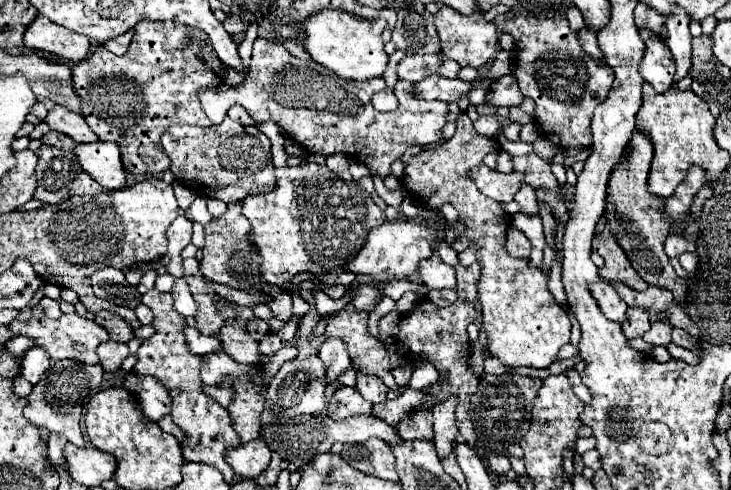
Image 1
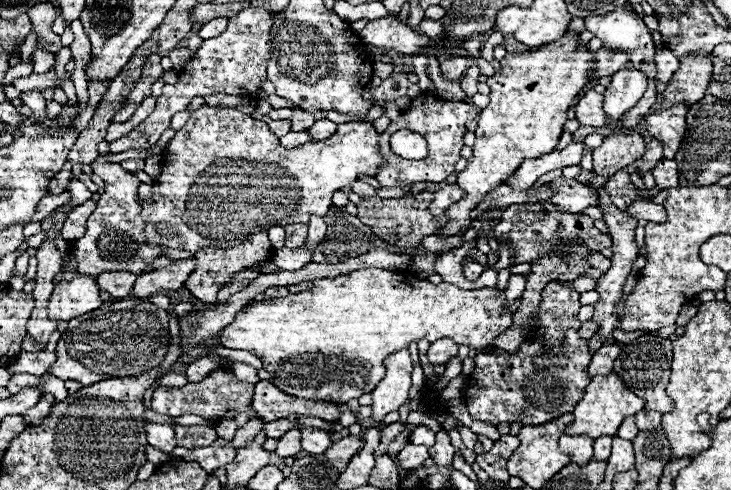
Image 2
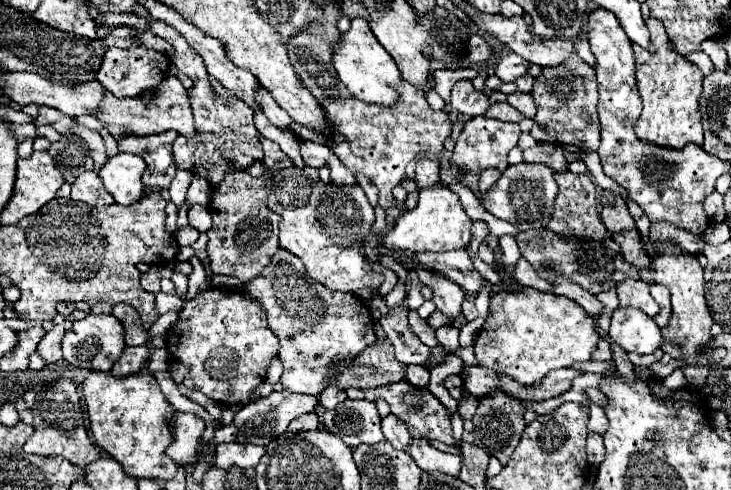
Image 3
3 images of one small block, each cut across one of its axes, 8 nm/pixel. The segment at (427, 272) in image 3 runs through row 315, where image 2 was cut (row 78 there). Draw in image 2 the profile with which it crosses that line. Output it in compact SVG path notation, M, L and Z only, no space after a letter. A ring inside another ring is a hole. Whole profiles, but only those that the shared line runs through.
M456 56L454 60L442 62L440 68L442 68L442 76L444 76L446 80L450 80L450 82L458 82L458 80L462 78L464 70L468 68L468 58L464 58L464 56Z

